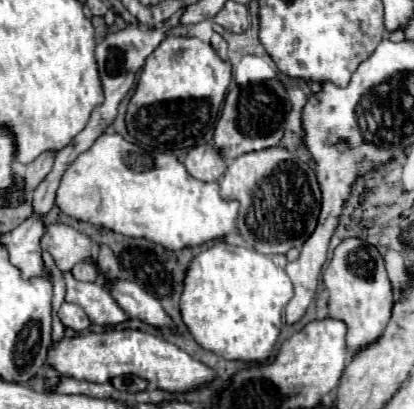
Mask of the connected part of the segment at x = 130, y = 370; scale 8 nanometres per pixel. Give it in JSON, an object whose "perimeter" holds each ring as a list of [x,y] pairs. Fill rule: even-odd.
{"perimeter":[[[109,330],[105,334],[77,334],[75,338],[63,338],[49,350],[47,364],[57,368],[63,376],[71,376],[87,382],[109,382],[121,374],[137,374],[143,380],[165,392],[191,392],[199,386],[207,386],[217,378],[217,372],[203,362],[197,362],[175,344],[141,330]]]}

